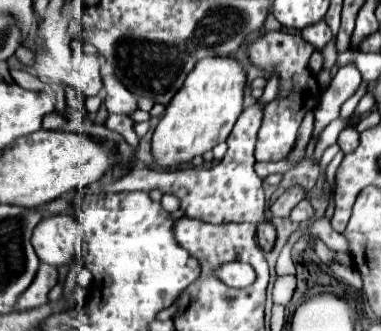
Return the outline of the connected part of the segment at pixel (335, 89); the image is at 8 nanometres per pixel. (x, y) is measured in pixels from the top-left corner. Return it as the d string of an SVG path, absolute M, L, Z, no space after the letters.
M348 65L348 67L340 69L336 73L336 77L332 79L330 89L324 91L322 101L320 101L318 109L314 111L314 115L316 115L314 137L318 137L330 121L338 119L340 105L346 99L350 99L360 89L360 85L362 85L362 75L360 75L360 71L354 65Z

